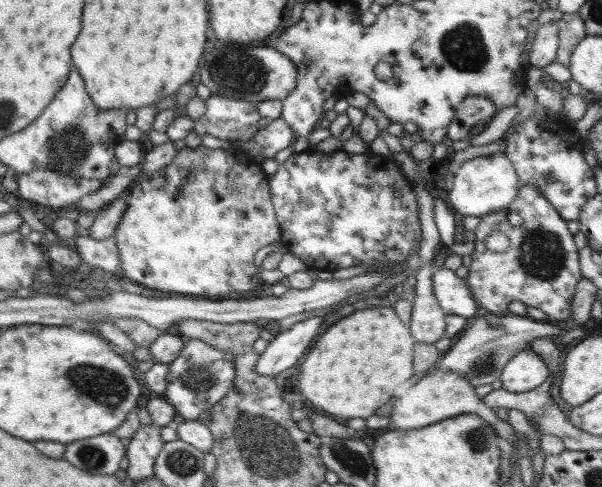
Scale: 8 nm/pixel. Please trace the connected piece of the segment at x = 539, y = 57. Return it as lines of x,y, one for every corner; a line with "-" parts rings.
555,22
540,24
533,39
533,48
530,51
530,66
545,68
555,62
558,49
559,28

